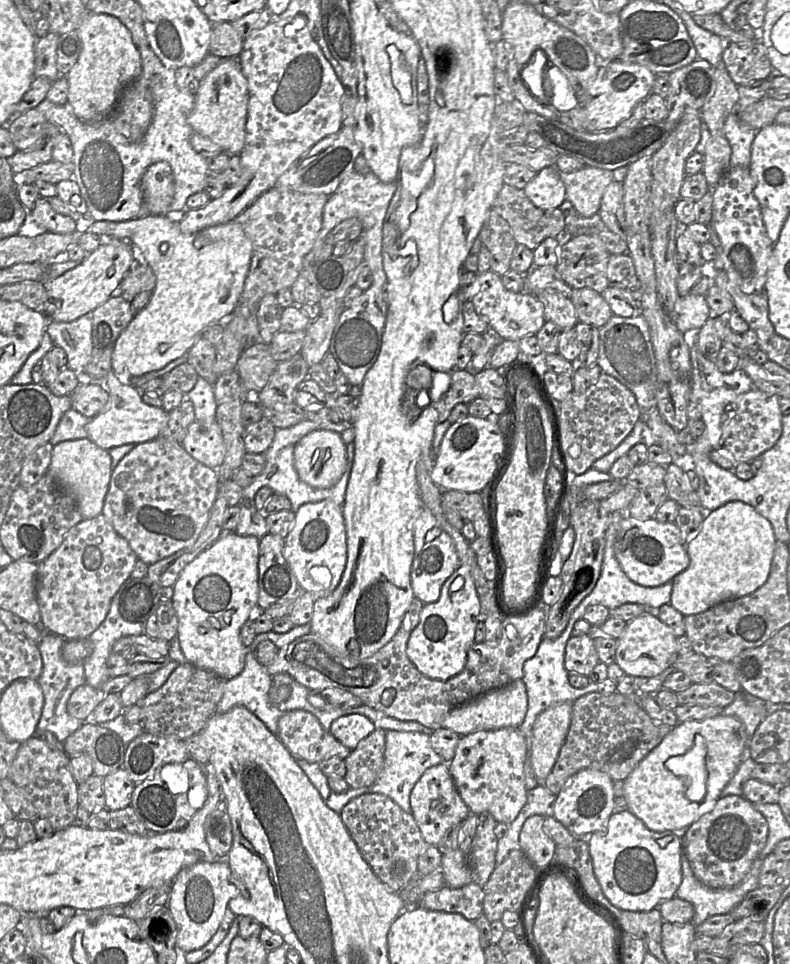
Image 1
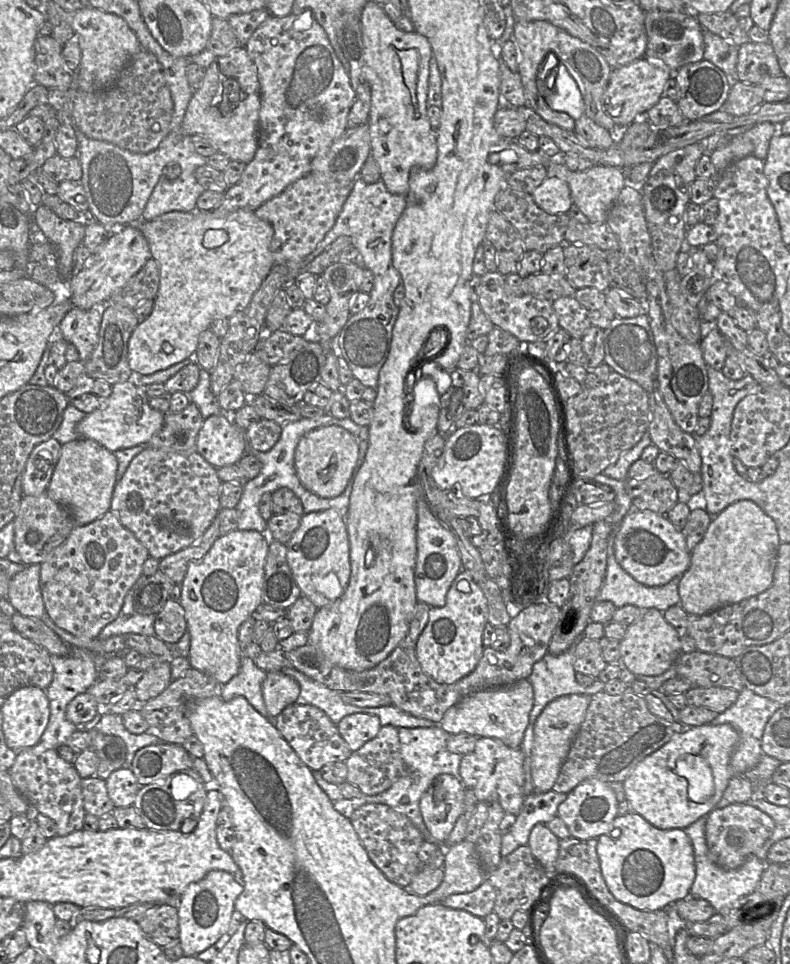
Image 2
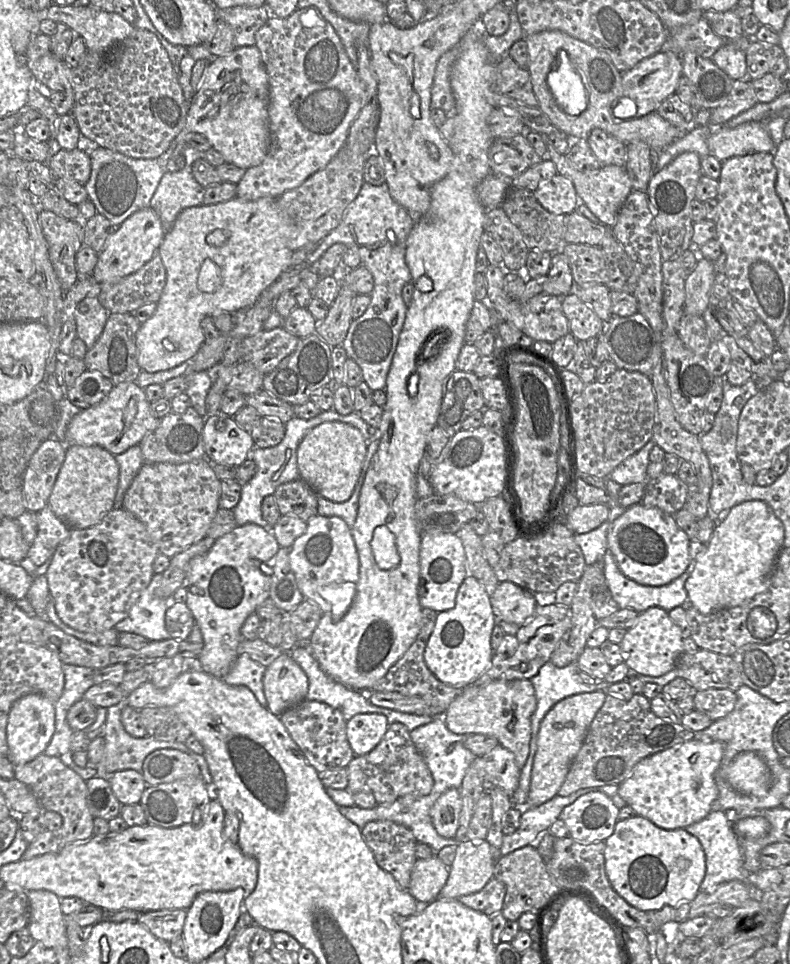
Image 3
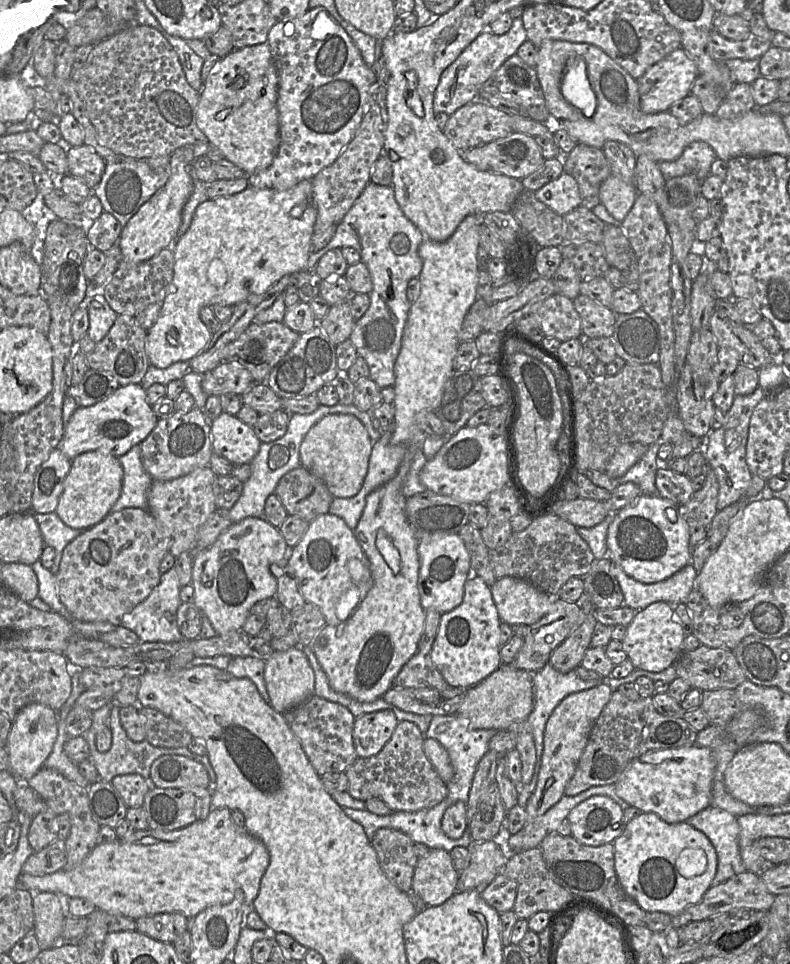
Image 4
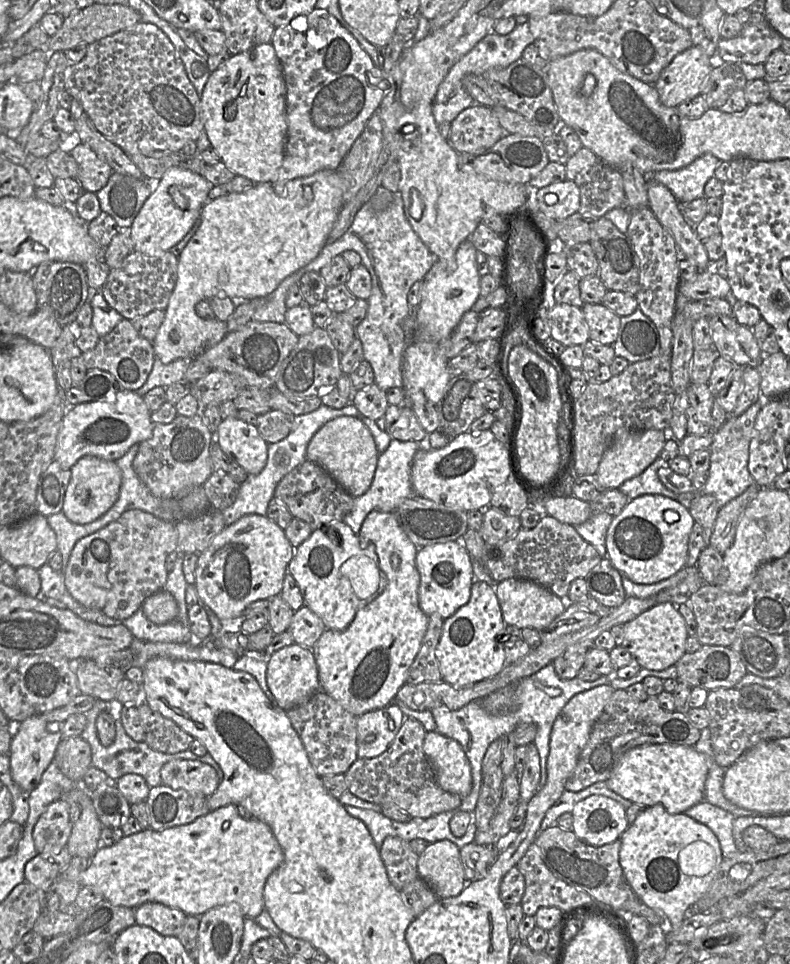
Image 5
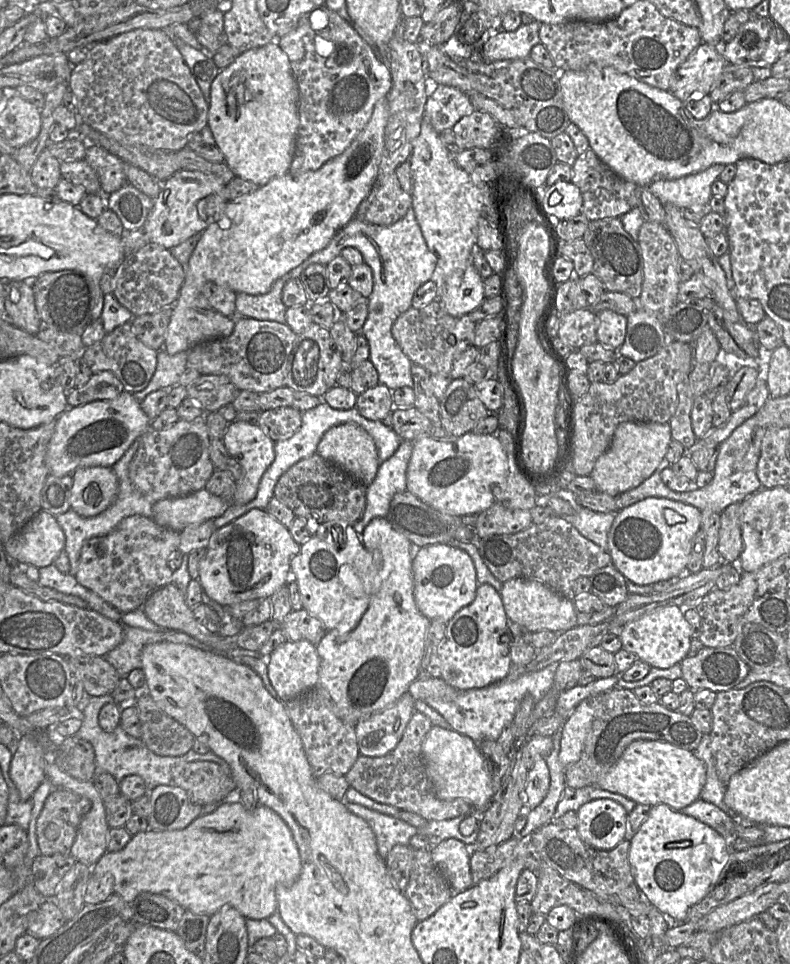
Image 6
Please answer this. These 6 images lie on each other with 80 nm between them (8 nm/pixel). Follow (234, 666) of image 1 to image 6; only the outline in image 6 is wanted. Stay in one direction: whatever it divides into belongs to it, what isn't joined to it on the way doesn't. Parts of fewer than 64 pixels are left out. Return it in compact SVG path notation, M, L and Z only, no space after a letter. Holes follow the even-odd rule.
M254 508L213 533L199 564L199 582L204 593L222 606L270 598L293 579L291 561L300 548L287 527L266 509Z

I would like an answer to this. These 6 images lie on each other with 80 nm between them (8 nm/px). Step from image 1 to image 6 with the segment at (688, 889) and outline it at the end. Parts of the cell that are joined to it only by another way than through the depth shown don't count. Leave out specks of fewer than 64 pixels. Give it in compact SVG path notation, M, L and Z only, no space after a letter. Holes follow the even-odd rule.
M702 798L695 800L680 811L713 828L724 838L728 849L732 849L737 835L731 814Z

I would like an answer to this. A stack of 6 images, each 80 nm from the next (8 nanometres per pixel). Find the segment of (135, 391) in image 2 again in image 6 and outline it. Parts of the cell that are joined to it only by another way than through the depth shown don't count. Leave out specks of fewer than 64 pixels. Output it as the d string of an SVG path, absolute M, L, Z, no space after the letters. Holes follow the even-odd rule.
M123 391L115 399L93 401L68 407L56 420L49 442L46 464L49 474L72 475L78 468L113 467L132 443L151 428L151 420L132 393Z

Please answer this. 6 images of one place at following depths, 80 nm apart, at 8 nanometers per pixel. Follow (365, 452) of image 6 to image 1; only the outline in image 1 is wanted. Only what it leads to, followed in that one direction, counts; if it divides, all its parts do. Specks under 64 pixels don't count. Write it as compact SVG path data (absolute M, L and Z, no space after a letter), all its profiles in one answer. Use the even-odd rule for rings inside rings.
M317 430L304 436L294 449L299 478L314 488L334 486L347 467L347 446L334 431Z

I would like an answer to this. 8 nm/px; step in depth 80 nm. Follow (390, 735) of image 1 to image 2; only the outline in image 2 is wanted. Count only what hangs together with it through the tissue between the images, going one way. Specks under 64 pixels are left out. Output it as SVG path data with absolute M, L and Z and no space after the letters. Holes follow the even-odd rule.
M437 724L434 727L398 729L400 752L407 770L407 774L401 776L396 782L392 784L389 789L382 793L379 793L375 796L367 796L362 794L360 797L352 799L343 798L333 802L333 806L335 810L337 810L341 815L350 819L353 812L365 804L385 804L408 817L414 826L420 831L426 842L442 846L444 843L439 843L427 829L420 811L419 802L421 796L431 785L434 778L438 775L450 774L459 778L459 767L462 755L450 753L447 751L446 741L449 735L452 734L449 734L443 730L440 724Z

